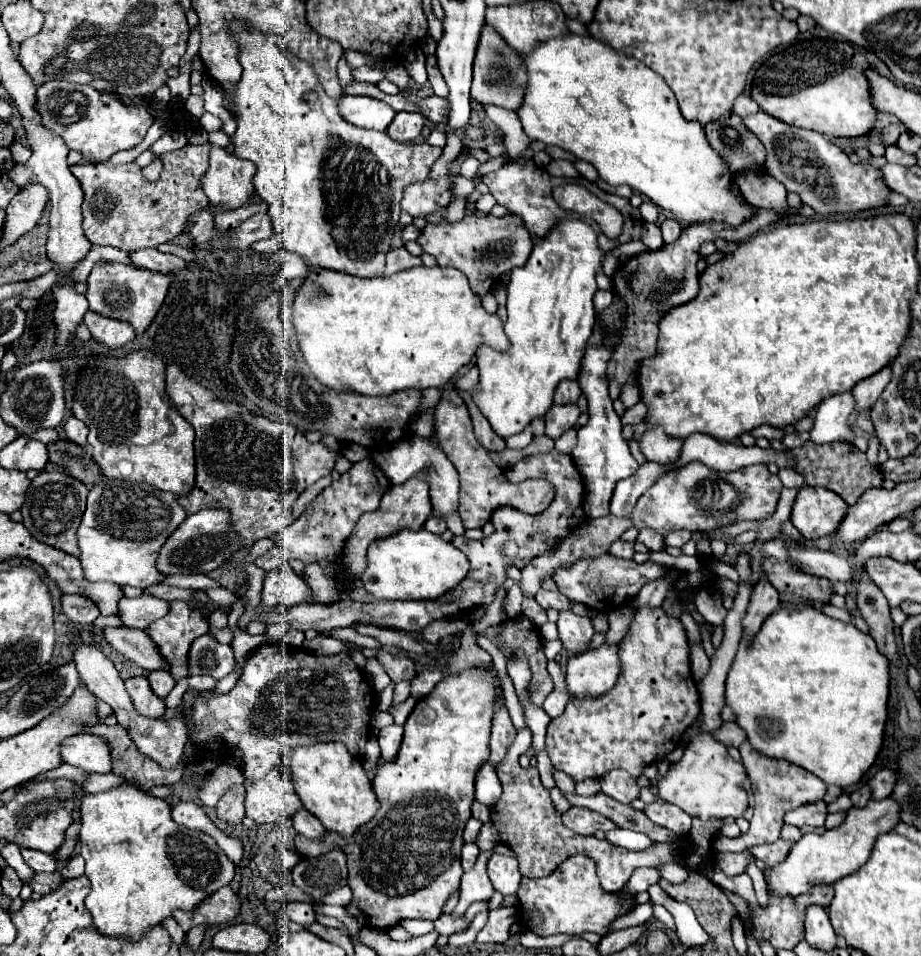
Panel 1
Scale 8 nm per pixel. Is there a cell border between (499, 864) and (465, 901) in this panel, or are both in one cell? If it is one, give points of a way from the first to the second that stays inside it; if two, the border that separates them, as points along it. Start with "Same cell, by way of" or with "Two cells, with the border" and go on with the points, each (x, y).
Two cells, with the border (492, 852), (489, 859), (487, 859), (486, 870), (487, 875), (490, 877), (491, 883), (494, 885), (495, 890)

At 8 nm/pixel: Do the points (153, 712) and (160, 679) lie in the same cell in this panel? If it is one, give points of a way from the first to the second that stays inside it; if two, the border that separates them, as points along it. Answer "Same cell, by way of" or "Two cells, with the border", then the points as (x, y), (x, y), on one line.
Two cells, with the border (146, 674), (148, 682), (152, 687), (152, 690), (160, 698), (164, 699)

